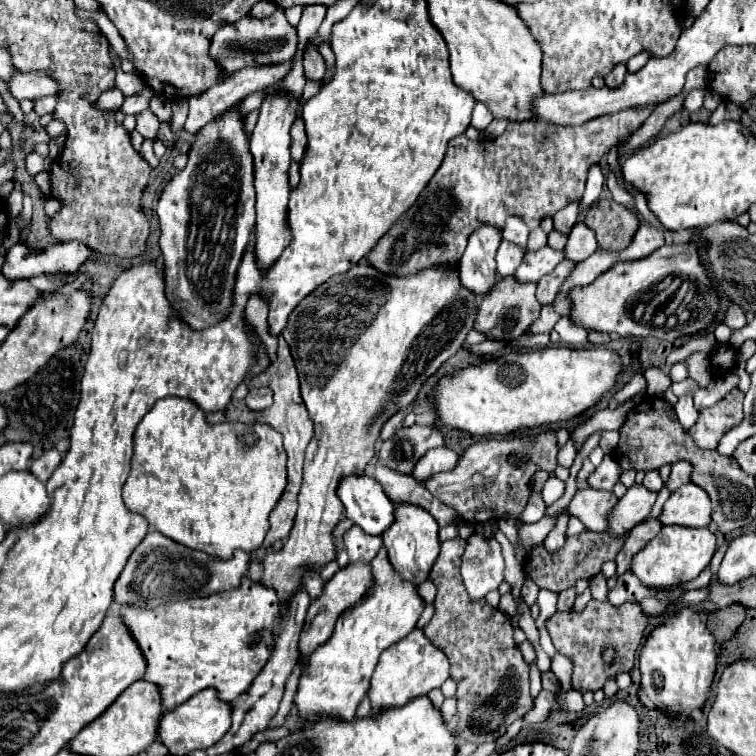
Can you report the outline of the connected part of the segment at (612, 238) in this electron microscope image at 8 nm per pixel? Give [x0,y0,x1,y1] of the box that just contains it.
[584,200,638,252]

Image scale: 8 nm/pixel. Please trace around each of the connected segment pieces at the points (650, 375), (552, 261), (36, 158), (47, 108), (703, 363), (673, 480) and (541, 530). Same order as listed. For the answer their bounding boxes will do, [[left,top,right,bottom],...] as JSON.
[[644,368,670,396],[514,246,562,282],[26,152,52,174],[34,96,54,116],[686,354,712,388],[664,462,692,492],[518,518,556,552]]

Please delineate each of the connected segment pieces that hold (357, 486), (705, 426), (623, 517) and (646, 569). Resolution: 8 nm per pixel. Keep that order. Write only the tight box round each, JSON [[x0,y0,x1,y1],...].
[[338,476,394,536],[690,388,744,450],[608,484,656,538],[632,526,716,586]]

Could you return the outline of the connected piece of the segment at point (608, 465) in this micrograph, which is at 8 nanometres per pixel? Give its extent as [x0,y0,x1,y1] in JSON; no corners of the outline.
[588,454,620,490]

